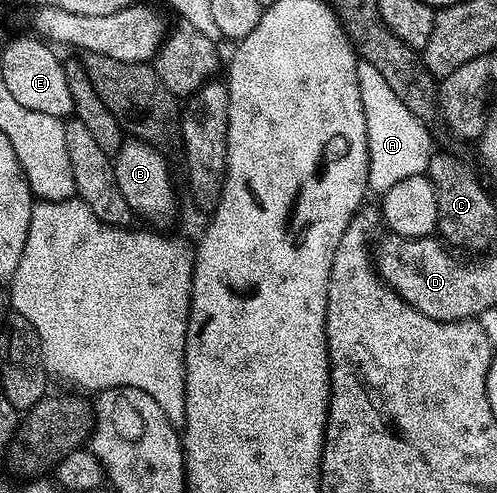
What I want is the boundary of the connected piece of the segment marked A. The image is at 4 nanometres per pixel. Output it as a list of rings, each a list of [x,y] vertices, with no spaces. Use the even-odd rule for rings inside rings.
[[[357,62],[358,93],[362,93],[362,113],[366,113],[366,141],[368,142],[368,190],[383,193],[406,177],[423,175],[434,153],[432,135],[427,131],[425,120],[419,119],[390,89],[389,83],[374,69],[374,65]]]

